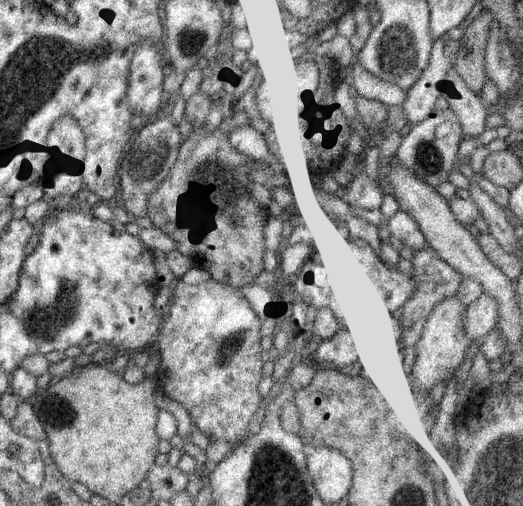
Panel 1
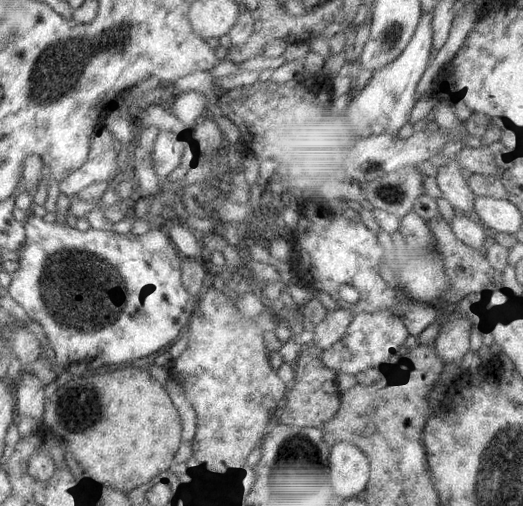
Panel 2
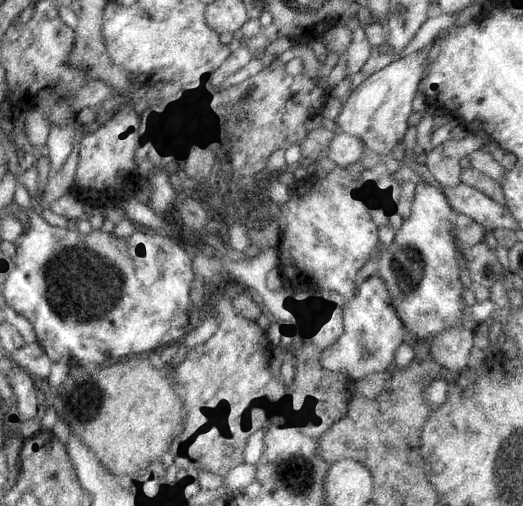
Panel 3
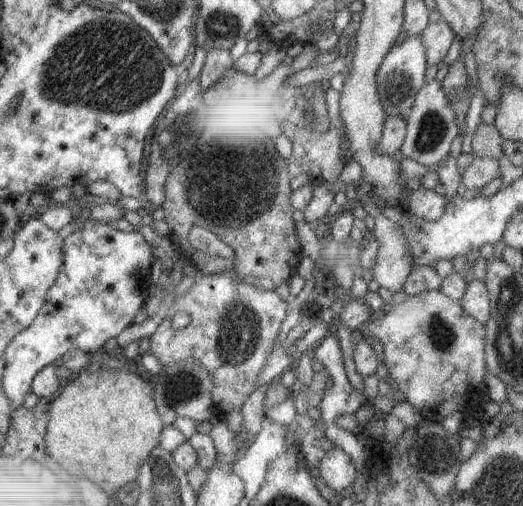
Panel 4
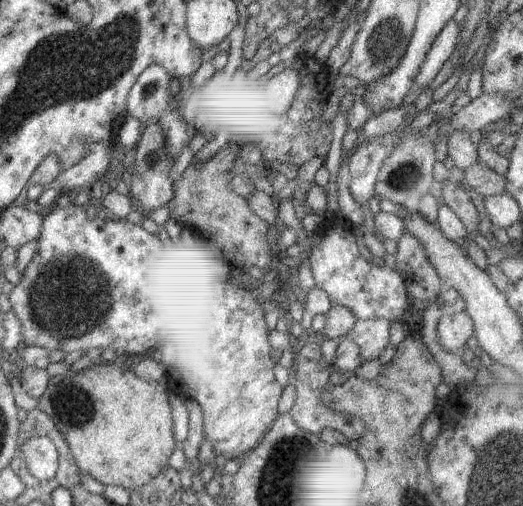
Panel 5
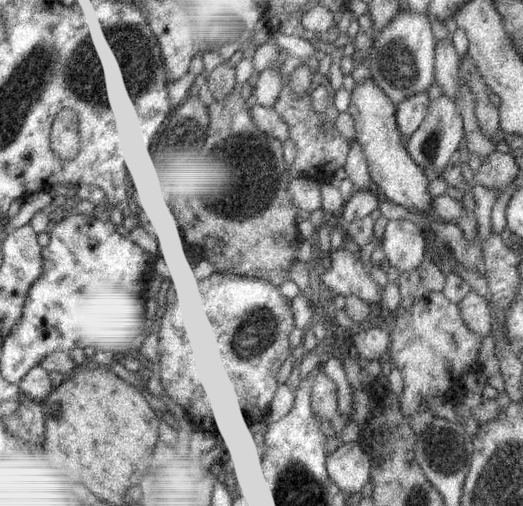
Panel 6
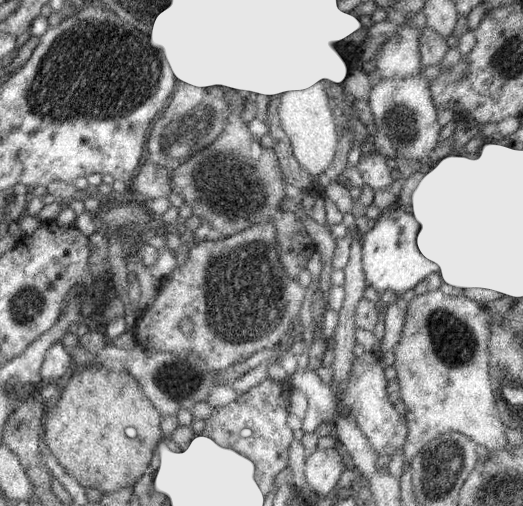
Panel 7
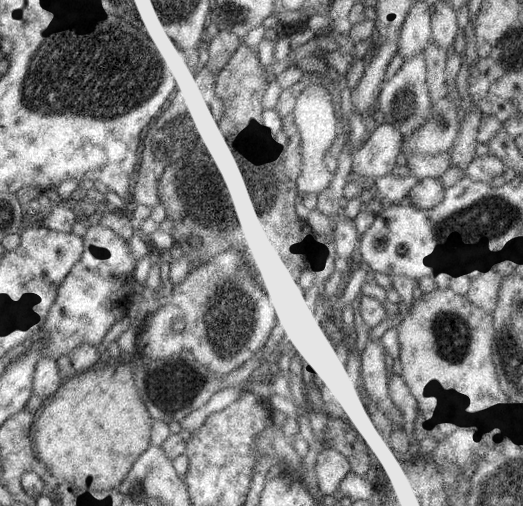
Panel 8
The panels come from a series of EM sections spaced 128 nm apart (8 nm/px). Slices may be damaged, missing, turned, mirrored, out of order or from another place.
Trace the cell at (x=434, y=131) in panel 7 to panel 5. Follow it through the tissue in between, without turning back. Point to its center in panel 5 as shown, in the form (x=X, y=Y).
(x=382, y=41)

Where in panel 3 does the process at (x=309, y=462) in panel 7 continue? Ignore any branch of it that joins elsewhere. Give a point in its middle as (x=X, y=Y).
(x=348, y=484)

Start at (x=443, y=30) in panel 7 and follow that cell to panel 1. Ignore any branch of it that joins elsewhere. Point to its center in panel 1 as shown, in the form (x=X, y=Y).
(x=471, y=111)

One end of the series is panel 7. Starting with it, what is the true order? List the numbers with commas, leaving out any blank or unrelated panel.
7, 8, 4, 6, 1, 5, 2, 3

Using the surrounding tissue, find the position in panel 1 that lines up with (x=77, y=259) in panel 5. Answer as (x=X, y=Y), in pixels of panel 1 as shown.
(x=63, y=264)

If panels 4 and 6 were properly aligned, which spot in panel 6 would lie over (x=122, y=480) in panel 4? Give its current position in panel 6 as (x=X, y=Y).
(x=114, y=483)

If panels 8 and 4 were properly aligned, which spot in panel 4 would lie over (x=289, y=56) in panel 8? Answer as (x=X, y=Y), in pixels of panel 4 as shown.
(x=280, y=60)

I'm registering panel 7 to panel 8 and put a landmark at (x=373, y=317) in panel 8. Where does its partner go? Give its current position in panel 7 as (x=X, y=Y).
(x=362, y=320)

